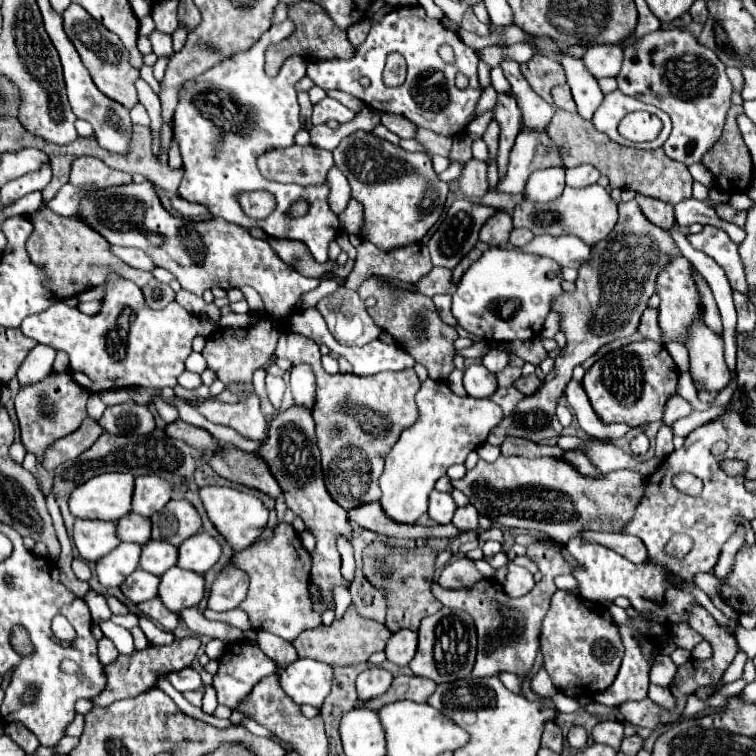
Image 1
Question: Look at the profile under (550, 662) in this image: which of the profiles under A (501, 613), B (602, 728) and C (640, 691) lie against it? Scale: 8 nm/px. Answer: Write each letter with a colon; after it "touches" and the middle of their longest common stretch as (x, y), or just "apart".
A: touches (543, 618)
B: apart
C: touches (620, 663)

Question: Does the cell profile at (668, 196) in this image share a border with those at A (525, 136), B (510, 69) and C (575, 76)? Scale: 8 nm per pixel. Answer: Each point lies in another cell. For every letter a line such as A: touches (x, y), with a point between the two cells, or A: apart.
A: touches (557, 145)
B: touches (550, 119)
C: touches (582, 117)

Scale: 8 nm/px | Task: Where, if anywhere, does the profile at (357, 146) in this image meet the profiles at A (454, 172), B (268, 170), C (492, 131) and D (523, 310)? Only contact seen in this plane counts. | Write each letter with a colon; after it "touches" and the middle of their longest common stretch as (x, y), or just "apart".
A: touches (441, 180)
B: touches (333, 158)
C: apart
D: apart

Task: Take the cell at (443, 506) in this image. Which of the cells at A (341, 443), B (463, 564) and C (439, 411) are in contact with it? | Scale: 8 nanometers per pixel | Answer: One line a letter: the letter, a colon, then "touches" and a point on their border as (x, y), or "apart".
A: apart
B: apart
C: touches (427, 501)

